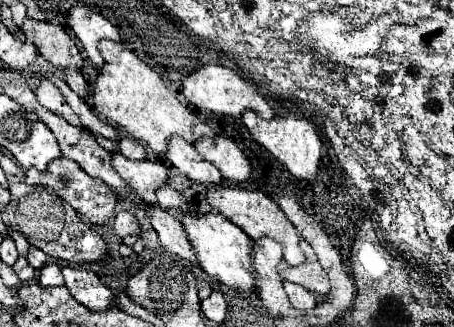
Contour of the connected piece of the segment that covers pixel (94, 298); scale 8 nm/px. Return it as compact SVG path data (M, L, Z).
M63 267L63 277L69 293L83 307L91 311L105 311L109 307L119 307L115 293L107 289L93 271L81 267Z

